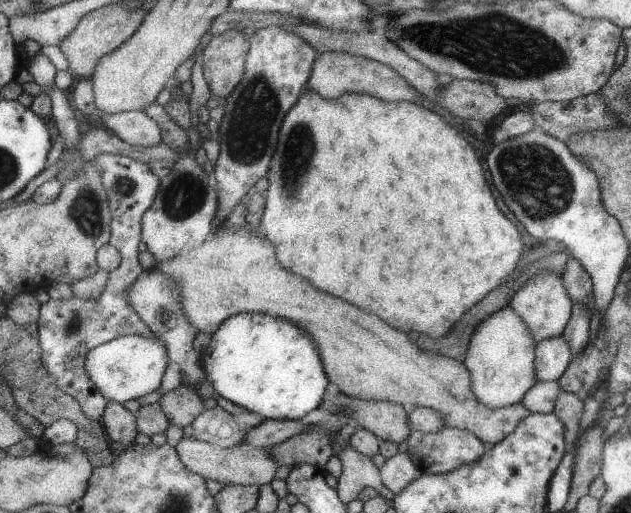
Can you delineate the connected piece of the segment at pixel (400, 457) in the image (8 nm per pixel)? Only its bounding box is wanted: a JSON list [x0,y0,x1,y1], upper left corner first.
[380,452,419,496]

